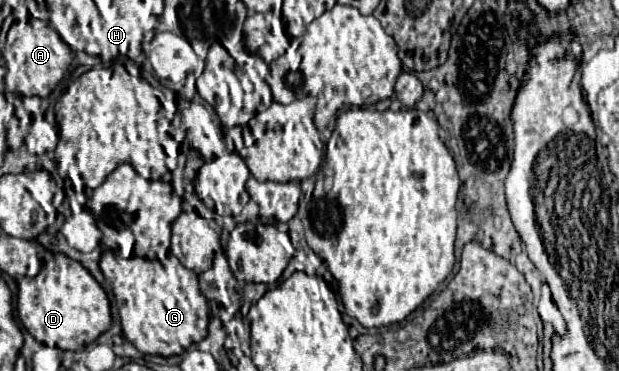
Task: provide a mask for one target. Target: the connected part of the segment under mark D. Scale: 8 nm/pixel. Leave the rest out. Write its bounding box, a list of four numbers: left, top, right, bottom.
[18,254,112,350]

